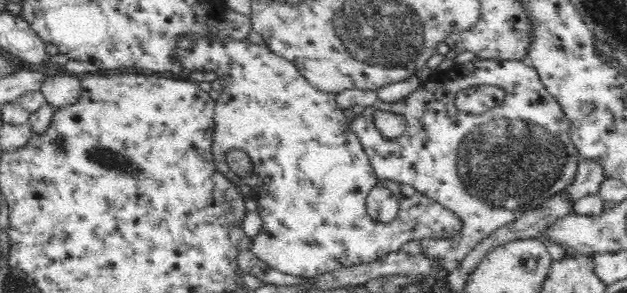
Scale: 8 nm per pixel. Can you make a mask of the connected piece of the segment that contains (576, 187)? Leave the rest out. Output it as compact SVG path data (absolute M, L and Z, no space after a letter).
M580 160L575 181L565 187L569 202L574 205L589 195L598 194L599 184L603 179L603 170L599 165L592 160Z

